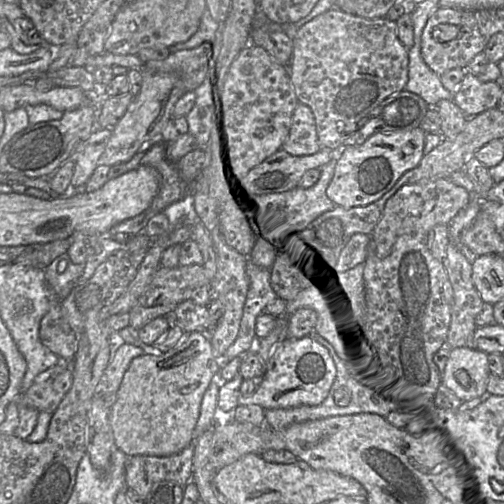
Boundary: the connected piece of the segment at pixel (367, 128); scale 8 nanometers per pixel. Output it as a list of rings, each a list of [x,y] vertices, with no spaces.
[[[407,90],[394,93],[365,118],[360,130],[348,136],[345,146],[360,145],[376,133],[420,127],[428,108],[429,105],[419,95]]]

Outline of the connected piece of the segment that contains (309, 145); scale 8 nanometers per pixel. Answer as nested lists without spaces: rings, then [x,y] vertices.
[[[298,103],[292,116],[289,135],[282,149],[294,156],[313,155],[321,150],[314,114],[309,106]]]

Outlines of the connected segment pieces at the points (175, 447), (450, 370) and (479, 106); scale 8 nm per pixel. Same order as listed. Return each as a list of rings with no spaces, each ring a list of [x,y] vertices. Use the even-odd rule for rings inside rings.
[[[185,333],[183,339],[172,349],[161,354],[143,354],[129,364],[119,389],[116,401],[109,408],[109,422],[116,447],[128,456],[170,456],[194,445],[196,427],[203,395],[213,377],[222,366],[211,346],[207,334]]]
[[[466,347],[450,351],[441,383],[462,402],[485,397],[490,375],[486,352]]]
[[[466,72],[453,93],[452,101],[468,118],[471,118],[488,109],[496,108],[502,90],[502,79],[481,82],[476,75]]]

